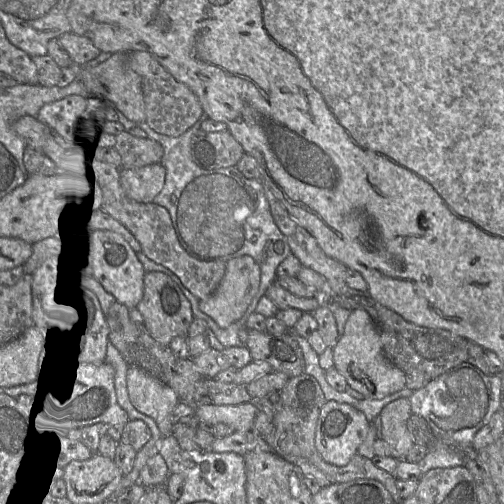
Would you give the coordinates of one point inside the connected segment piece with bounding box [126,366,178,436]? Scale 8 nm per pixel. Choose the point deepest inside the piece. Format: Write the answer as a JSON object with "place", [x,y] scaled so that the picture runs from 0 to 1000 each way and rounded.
{"place":[298,786]}

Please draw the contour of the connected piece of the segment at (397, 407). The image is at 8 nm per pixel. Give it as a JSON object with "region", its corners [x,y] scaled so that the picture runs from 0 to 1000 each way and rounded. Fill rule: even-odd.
{"region":[[[790,790],[754,817],[754,869],[772,885],[776,905],[788,913],[802,913],[823,881],[808,849],[808,837],[817,823],[812,790]]]}

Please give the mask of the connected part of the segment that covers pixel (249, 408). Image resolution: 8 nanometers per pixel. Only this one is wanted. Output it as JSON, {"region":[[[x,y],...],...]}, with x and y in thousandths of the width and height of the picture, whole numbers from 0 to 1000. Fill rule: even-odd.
{"region":[[[502,796],[470,804],[399,802],[387,812],[387,823],[415,839],[444,839],[462,847],[464,857],[502,851],[512,806]]]}

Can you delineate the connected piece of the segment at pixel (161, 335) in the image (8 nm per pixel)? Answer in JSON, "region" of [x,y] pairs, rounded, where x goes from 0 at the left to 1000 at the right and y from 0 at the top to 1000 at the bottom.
{"region":[[[315,538],[288,542],[284,589],[270,609],[296,663],[323,687],[335,687],[345,669],[369,667],[385,631],[375,595],[333,546]]]}

